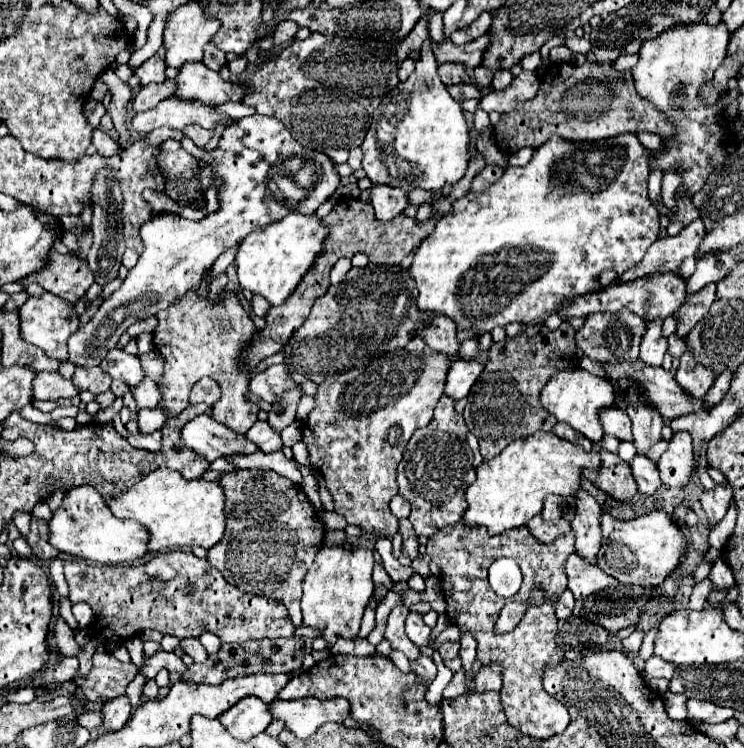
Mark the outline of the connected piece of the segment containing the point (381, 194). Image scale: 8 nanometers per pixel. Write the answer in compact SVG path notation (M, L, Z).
M372 186L370 202L378 220L392 220L408 206L408 192L392 186Z

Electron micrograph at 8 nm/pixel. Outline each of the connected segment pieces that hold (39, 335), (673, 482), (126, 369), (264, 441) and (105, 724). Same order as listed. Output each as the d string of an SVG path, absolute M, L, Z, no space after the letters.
M44 292L40 298L28 298L20 306L18 314L20 314L20 334L26 342L42 348L44 354L48 354L50 358L56 360L68 358L68 338L78 330L78 316L72 304L68 304L62 298L56 298L50 292Z
M676 432L670 440L668 450L658 460L658 472L660 480L666 486L684 486L690 480L694 462L694 448L692 448L692 436L688 432Z
M110 350L106 354L106 358L100 362L100 366L116 380L124 380L128 382L130 386L136 386L140 384L146 374L142 370L142 364L140 364L140 358L138 356L132 356L132 354L126 354L124 350Z
M258 420L248 432L246 432L246 438L250 442L256 442L256 446L262 450L262 452L274 452L274 450L280 450L282 448L282 440L280 440L280 434L274 432L270 428L268 422L262 422Z
M118 696L112 702L106 702L102 708L102 730L104 732L120 730L128 722L130 712L132 708L126 696Z

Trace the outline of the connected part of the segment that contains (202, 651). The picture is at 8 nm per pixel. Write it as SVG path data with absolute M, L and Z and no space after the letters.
M193 638L182 639L180 646L182 646L184 652L190 654L196 662L206 662L206 660L208 660L208 652L206 652L206 648L200 644L200 640Z

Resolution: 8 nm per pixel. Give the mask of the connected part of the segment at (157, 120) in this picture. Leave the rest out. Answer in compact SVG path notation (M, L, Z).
M166 98L156 108L136 114L132 118L132 130L140 134L146 134L162 126L184 130L188 124L200 124L202 128L214 130L216 122L224 122L228 126L234 120L230 120L224 114L214 114L210 106L204 106L200 102L186 102L182 98Z

